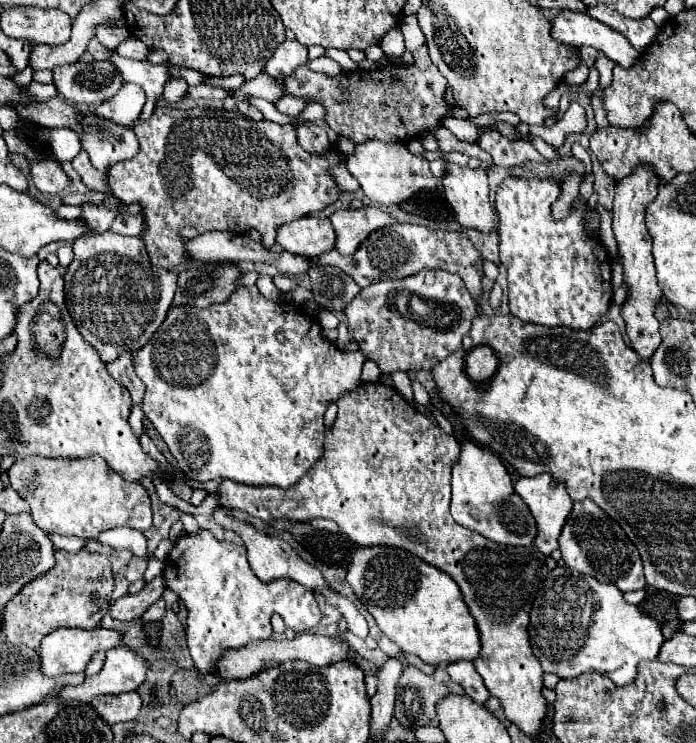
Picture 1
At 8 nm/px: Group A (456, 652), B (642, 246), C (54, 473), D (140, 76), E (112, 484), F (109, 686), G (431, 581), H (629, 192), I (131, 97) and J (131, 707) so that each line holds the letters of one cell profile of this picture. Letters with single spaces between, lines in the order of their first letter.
A G
B H
C E
D
F
I
J

